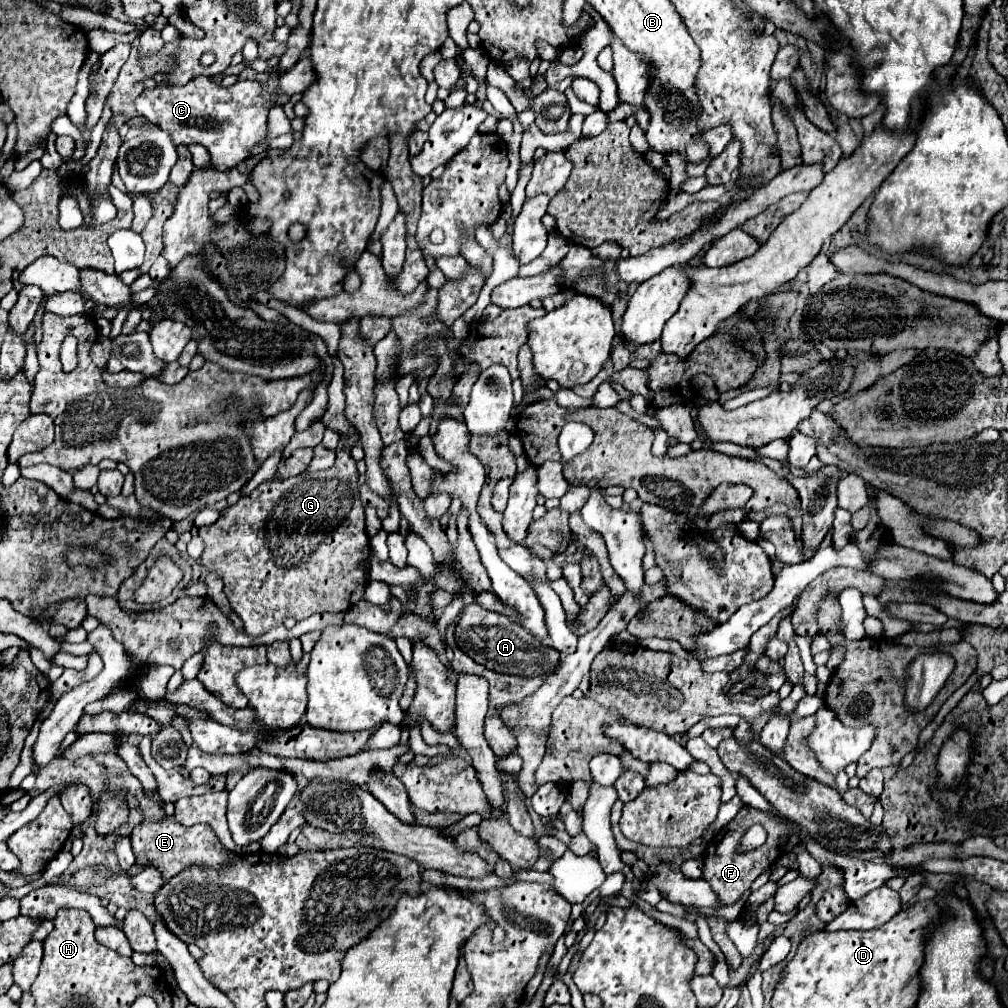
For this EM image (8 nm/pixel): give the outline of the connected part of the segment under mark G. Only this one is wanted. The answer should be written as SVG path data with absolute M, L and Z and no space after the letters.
M344 439L336 447L336 463L326 471L302 473L282 481L266 481L252 495L240 497L232 507L226 507L220 519L210 527L200 527L200 537L206 543L202 563L208 571L220 575L224 591L236 615L244 621L244 629L252 639L282 625L288 617L304 619L324 611L348 611L364 599L368 585L368 547L370 539L364 525L364 505L358 493L358 469Z

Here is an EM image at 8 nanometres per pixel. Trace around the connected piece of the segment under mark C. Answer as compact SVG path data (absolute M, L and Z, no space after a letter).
M196 77L184 87L166 85L166 87L146 89L134 101L134 105L136 105L136 111L140 115L144 115L150 123L154 123L162 131L170 133L170 137L176 145L190 145L190 143L204 145L208 149L210 157L212 157L212 165L218 167L220 171L224 171L224 169L236 167L238 163L248 159L250 149L256 143L264 141L264 137L266 137L266 117L268 117L268 109L274 105L274 101L272 101L274 93L276 91L272 91L268 87L262 87L254 81L240 81L240 83L234 83L232 87L218 87L208 77Z

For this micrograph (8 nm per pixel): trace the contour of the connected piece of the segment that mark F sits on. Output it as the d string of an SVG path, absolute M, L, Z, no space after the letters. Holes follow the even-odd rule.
M744 805L738 811L738 815L722 831L718 831L718 835L714 835L714 839L708 843L706 855L704 855L704 879L714 887L714 891L718 893L718 897L722 899L724 905L738 901L742 893L750 891L752 881L776 863L776 855L782 855L782 851L784 851L782 839L788 835L796 835L796 831L798 831L798 823L784 819L784 817L778 819L778 815L774 815L774 813L766 813L766 811L754 809L750 805ZM756 823L766 829L766 833L768 833L766 843L758 849L748 851L748 853L738 851L744 833Z

